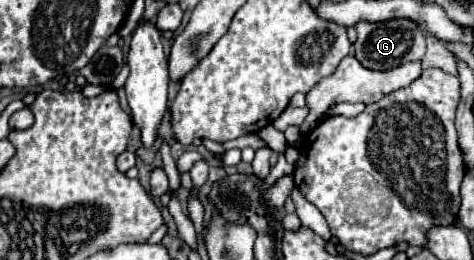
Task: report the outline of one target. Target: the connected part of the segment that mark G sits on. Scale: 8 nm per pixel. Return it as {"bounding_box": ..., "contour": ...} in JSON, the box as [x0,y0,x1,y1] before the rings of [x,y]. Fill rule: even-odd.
{"bounding_box":[355,20,425,70],"contour":[[[393,20],[381,22],[381,26],[373,26],[371,22],[359,22],[355,26],[359,38],[355,42],[355,58],[369,70],[391,70],[405,62],[421,60],[425,54],[425,30],[409,20]]]}

